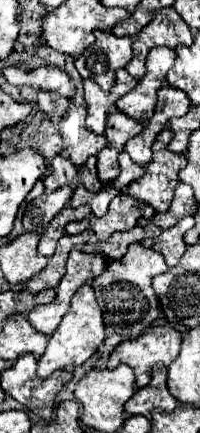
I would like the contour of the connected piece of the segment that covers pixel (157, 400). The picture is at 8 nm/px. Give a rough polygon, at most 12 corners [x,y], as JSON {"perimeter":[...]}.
{"perimeter":[[154,365],[152,381],[130,397],[126,413],[170,413],[178,401],[168,393],[166,367]]}

